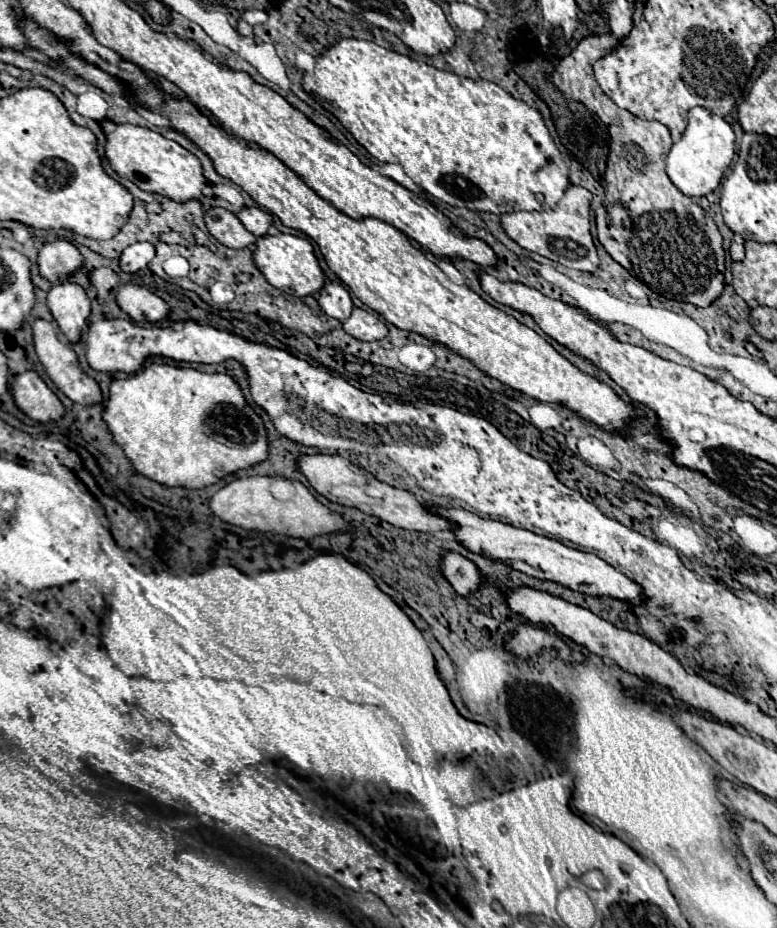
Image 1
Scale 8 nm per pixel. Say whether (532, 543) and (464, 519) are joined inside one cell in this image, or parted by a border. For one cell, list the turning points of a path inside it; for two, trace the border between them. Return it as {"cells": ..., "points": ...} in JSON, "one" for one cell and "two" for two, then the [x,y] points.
{"cells":"one","points":[[499,534]]}

